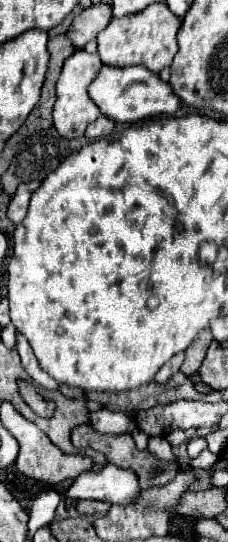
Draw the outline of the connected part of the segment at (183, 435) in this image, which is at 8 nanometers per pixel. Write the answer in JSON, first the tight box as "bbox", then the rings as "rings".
{"bbox":[166,428,194,446],"rings":[[[190,428],[190,430],[174,430],[174,432],[170,432],[170,434],[166,436],[166,440],[168,440],[172,446],[178,446],[178,444],[182,444],[182,442],[188,442],[192,436],[194,436],[194,428]]]}

